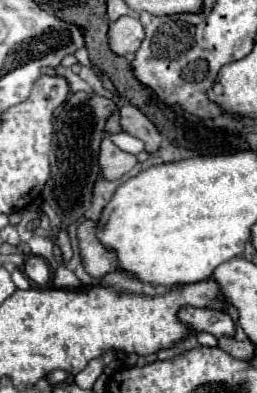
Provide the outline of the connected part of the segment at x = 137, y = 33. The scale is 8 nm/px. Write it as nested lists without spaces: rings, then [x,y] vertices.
[[[120,16],[116,22],[110,24],[108,38],[110,38],[110,48],[114,50],[114,54],[130,56],[142,44],[144,28],[142,28],[140,20],[132,18],[132,16]]]

